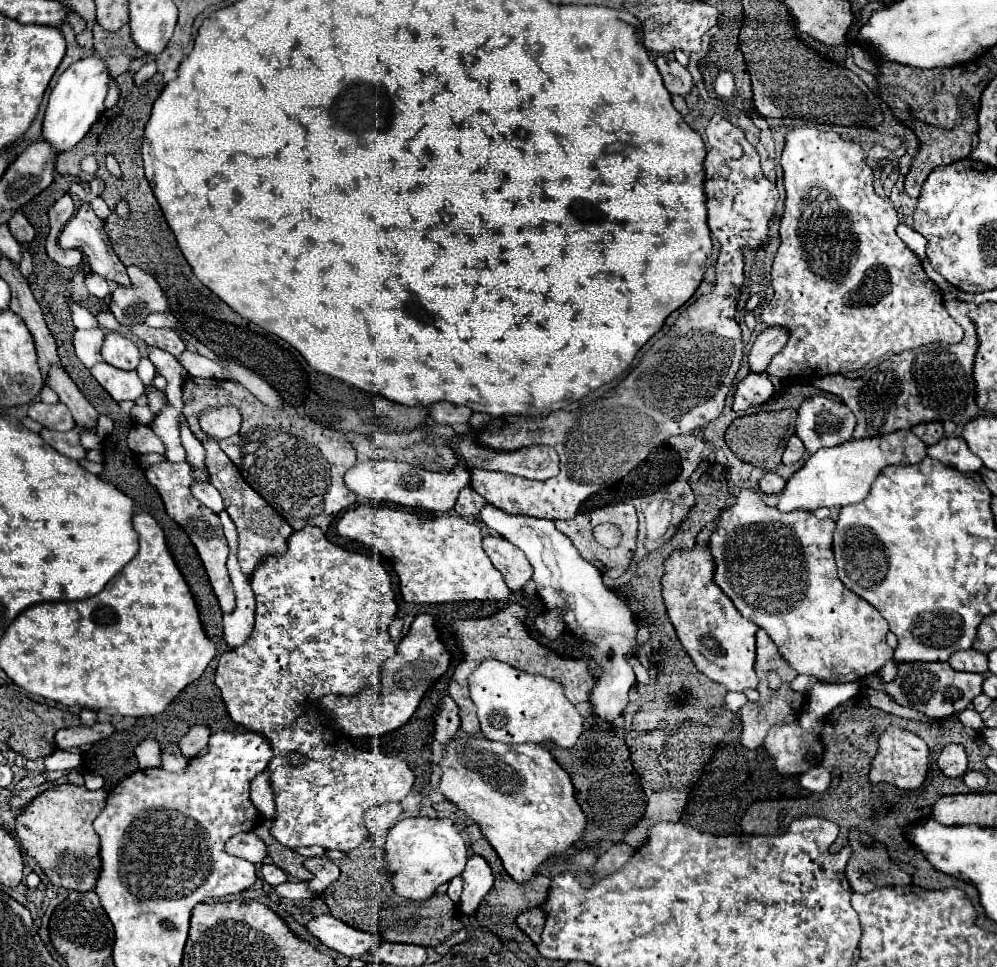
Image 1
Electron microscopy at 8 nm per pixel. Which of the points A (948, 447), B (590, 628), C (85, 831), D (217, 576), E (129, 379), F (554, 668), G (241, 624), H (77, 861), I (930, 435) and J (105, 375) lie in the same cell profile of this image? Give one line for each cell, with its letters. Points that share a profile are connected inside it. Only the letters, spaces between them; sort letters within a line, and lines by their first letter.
A
B
C H
D
E J
F
G
I

